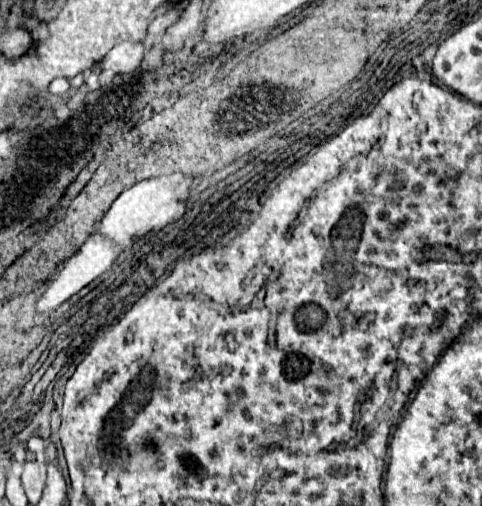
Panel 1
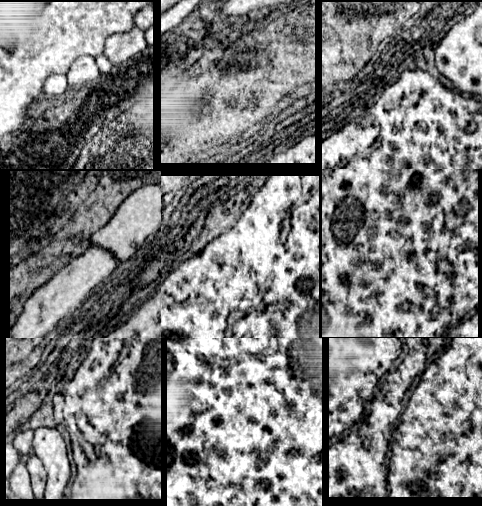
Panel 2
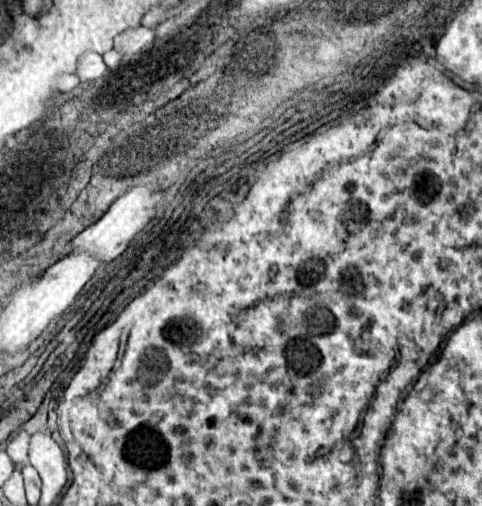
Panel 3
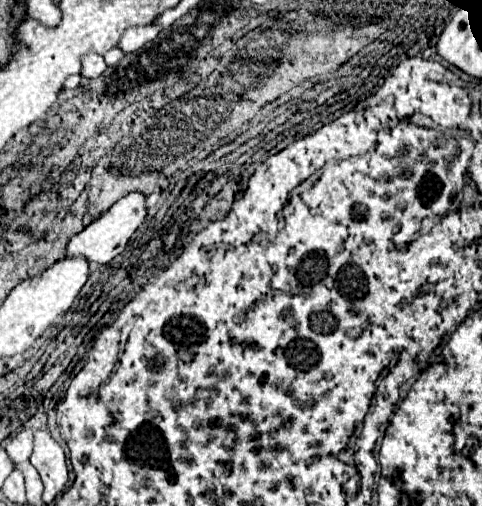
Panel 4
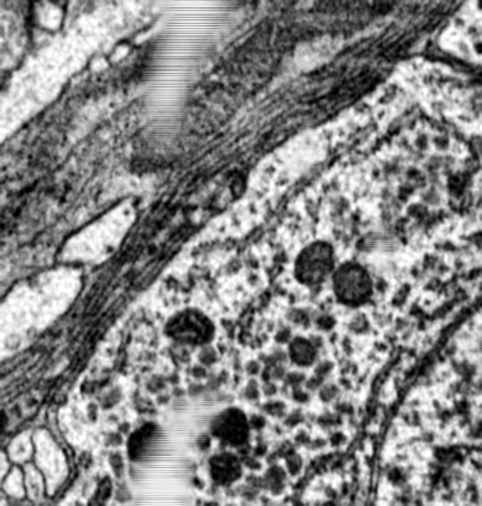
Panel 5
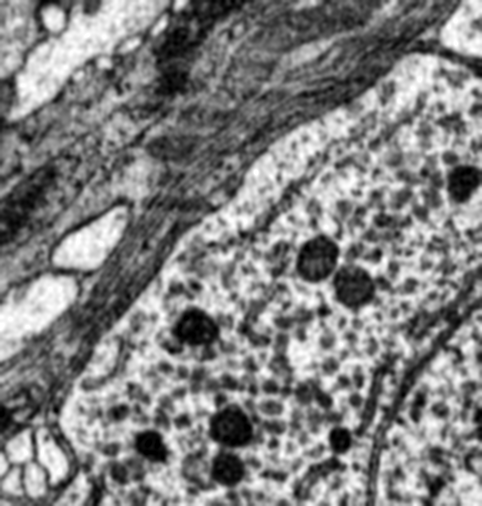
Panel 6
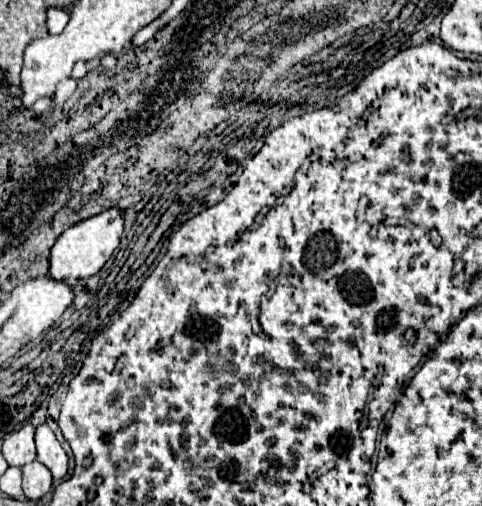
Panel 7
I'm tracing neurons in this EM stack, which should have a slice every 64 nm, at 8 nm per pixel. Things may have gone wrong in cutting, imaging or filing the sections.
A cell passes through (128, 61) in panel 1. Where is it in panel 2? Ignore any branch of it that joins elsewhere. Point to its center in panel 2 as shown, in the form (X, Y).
(120, 47)

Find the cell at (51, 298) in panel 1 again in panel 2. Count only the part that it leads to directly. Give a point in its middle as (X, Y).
(52, 302)

